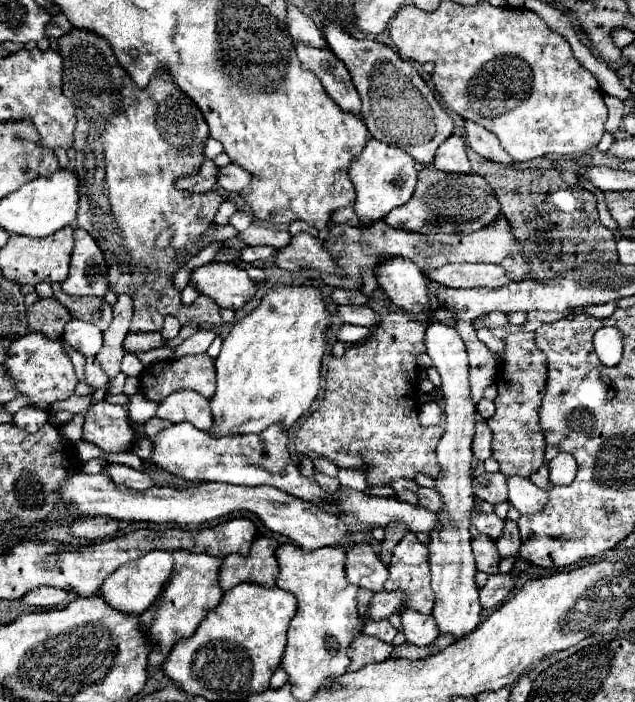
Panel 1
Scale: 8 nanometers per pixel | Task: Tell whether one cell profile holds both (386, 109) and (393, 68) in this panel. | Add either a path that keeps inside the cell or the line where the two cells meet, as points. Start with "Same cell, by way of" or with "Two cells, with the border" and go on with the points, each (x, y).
Same cell, by way of (395, 90)

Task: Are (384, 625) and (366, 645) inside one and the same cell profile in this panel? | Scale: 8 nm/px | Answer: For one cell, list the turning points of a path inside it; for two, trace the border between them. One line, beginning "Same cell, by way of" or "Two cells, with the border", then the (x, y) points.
Two cells, with the border (363, 633), (366, 634), (366, 636), (373, 636), (374, 638), (377, 638), (378, 640), (385, 642), (386, 644), (392, 645)

